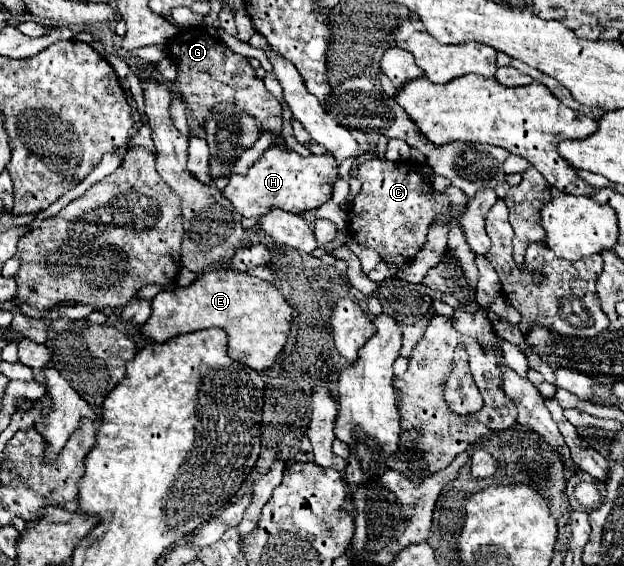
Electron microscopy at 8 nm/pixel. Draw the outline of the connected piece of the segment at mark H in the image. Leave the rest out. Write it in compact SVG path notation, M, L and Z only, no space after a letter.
M272 145L262 155L262 159L250 167L248 175L232 175L222 195L234 205L234 209L242 217L260 219L272 205L284 211L304 213L304 211L320 207L332 197L332 185L336 177L338 177L338 167L332 161L330 153L302 157L296 151L280 149Z

